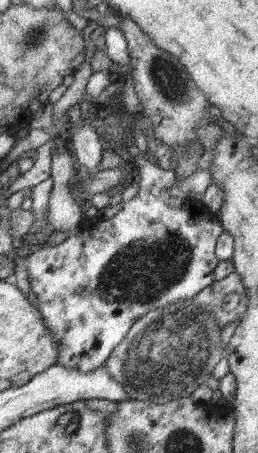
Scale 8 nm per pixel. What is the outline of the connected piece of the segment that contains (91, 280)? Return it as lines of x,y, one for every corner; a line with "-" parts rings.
140,153
132,158
131,164
137,172
139,172
139,180
141,188
139,194
125,205
112,218
94,218
87,222
86,225
79,226
64,242
57,244
57,246
44,245
39,250
31,252
26,258
27,273
29,274
29,284
31,286
31,295
41,312
42,320
45,326
49,328
53,340
57,340
59,344
59,358
57,358
57,365
65,366
65,368
77,368
79,372
93,372
95,368
104,365
104,363
111,356
111,352
117,348
125,336
133,328
133,324
140,320
145,314
159,308
167,308
171,304
177,302
187,301
193,296
196,296
201,290
204,290
212,284
215,279
213,270
217,267
218,259
216,258
215,248
219,236
223,234
221,222
204,204
198,202
190,202
180,198
173,198
169,195
168,184
174,182
176,176
173,171
165,171
156,166
148,156

